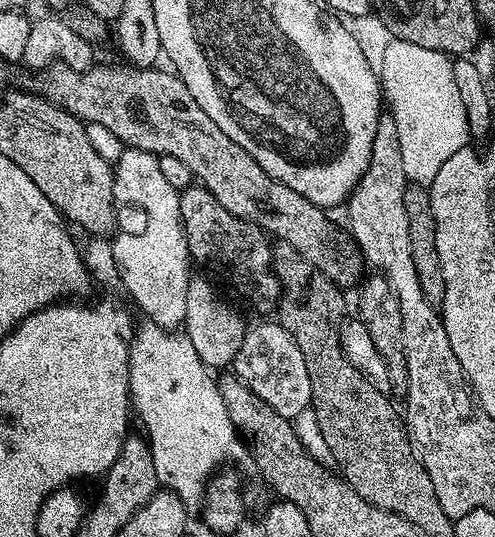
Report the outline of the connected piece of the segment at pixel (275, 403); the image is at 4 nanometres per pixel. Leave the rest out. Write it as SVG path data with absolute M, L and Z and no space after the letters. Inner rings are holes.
M263 319L260 325L246 330L241 339L241 347L233 362L233 372L240 377L253 391L253 395L261 395L277 415L294 419L308 412L311 403L311 388L309 387L309 371L305 371L305 358L297 343L280 325L278 320Z

